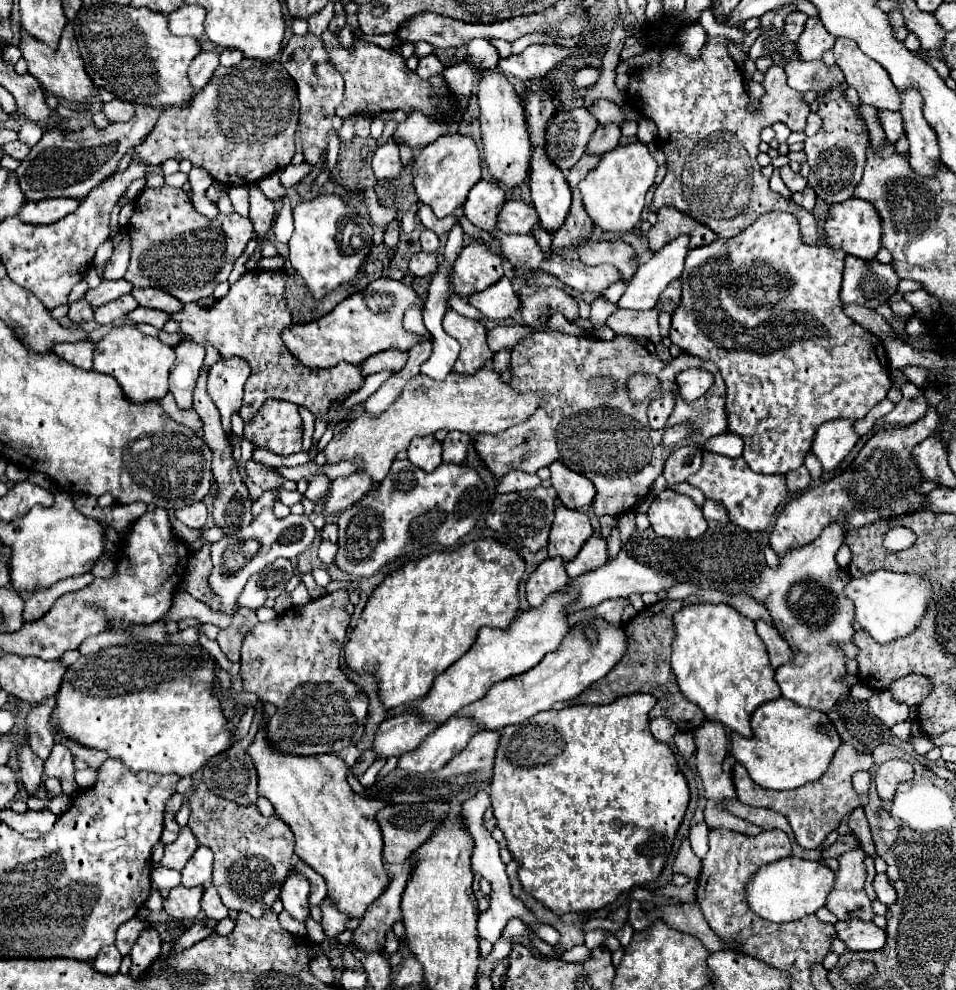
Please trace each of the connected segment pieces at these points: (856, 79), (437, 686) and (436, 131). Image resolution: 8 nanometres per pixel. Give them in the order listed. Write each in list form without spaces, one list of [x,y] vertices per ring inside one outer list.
[[[837,38],[833,54],[847,86],[859,92],[861,102],[873,104],[879,110],[899,110],[901,98],[887,70],[883,70],[879,62],[863,54],[851,38]]]
[[[551,594],[539,608],[531,608],[517,616],[509,628],[481,628],[475,644],[465,652],[455,664],[451,664],[443,674],[439,674],[427,692],[417,704],[415,710],[419,710],[419,718],[425,722],[443,724],[451,716],[455,716],[463,706],[473,704],[475,700],[483,698],[487,690],[509,676],[523,674],[537,666],[545,654],[559,648],[563,636],[569,632],[567,614],[563,612],[565,606],[575,598],[575,594]]]
[[[417,112],[417,114],[409,114],[409,118],[399,124],[393,136],[397,142],[405,140],[411,148],[423,148],[435,138],[443,136],[445,132],[447,132],[445,126],[439,126],[439,122],[431,122],[429,118],[423,118],[423,114]]]

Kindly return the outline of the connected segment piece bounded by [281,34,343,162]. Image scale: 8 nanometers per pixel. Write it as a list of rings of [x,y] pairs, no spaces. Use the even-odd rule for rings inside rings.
[[[309,34],[307,38],[303,36],[293,36],[287,46],[281,50],[281,64],[283,68],[293,76],[295,84],[297,84],[297,92],[299,92],[299,102],[301,102],[301,114],[299,114],[299,130],[301,130],[301,148],[303,148],[303,154],[305,154],[305,160],[319,160],[321,156],[321,148],[327,146],[325,142],[325,136],[333,130],[331,126],[331,118],[335,116],[335,108],[339,106],[339,102],[343,100],[343,76],[329,68],[327,66],[327,52],[325,52],[325,46],[323,46],[323,40]]]

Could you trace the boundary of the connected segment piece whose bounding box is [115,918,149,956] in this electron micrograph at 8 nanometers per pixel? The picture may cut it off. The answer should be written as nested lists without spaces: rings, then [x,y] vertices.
[[[131,918],[127,920],[123,926],[119,926],[117,930],[117,940],[115,940],[115,946],[119,948],[119,952],[123,956],[129,956],[133,944],[137,942],[137,938],[143,934],[143,930],[147,930],[147,922],[139,920],[139,918]]]

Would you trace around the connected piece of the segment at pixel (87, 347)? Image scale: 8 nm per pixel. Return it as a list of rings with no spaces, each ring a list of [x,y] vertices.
[[[73,342],[73,344],[59,344],[55,346],[55,354],[69,364],[81,368],[81,370],[93,370],[93,342]]]

